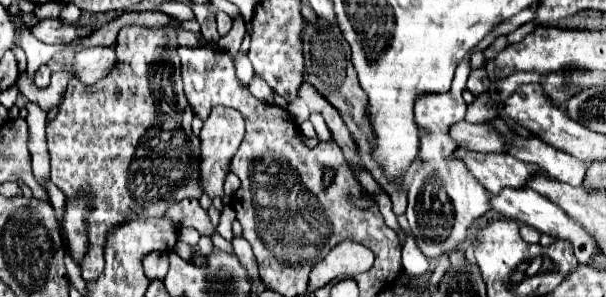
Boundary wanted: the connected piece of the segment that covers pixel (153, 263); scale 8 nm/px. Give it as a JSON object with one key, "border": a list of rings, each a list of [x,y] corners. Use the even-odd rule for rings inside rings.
{"border":[[[151,252],[151,254],[145,256],[145,260],[143,260],[143,270],[145,270],[145,274],[147,274],[149,280],[165,278],[167,268],[169,268],[167,252]]]}

